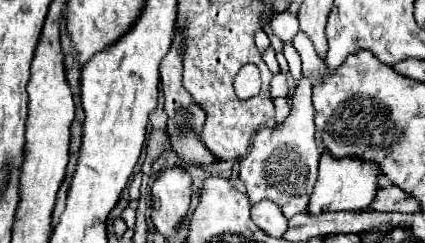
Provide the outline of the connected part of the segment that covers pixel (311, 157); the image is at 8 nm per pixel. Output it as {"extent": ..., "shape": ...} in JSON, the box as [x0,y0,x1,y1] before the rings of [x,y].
{"extent":[240,79,318,219],"shape":[[[302,79],[292,97],[292,111],[274,129],[260,129],[252,139],[252,149],[240,161],[240,181],[252,203],[270,199],[274,201],[286,219],[304,213],[308,209],[310,193],[316,183],[318,171],[318,145],[314,141],[314,107],[312,107],[312,85]]]}

